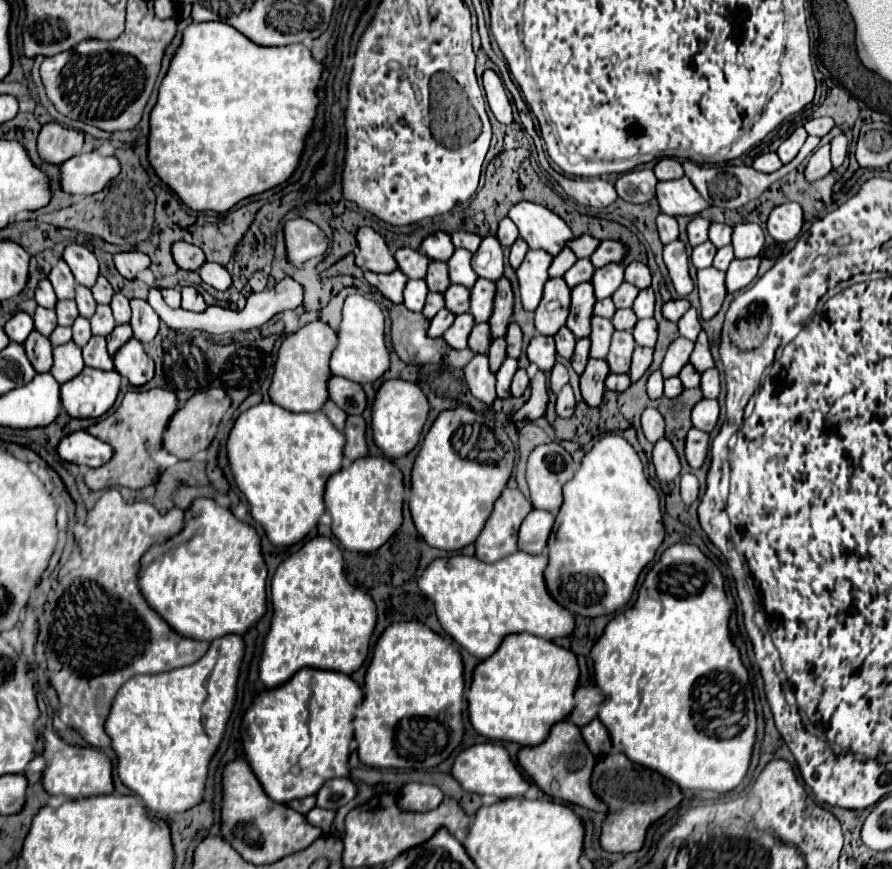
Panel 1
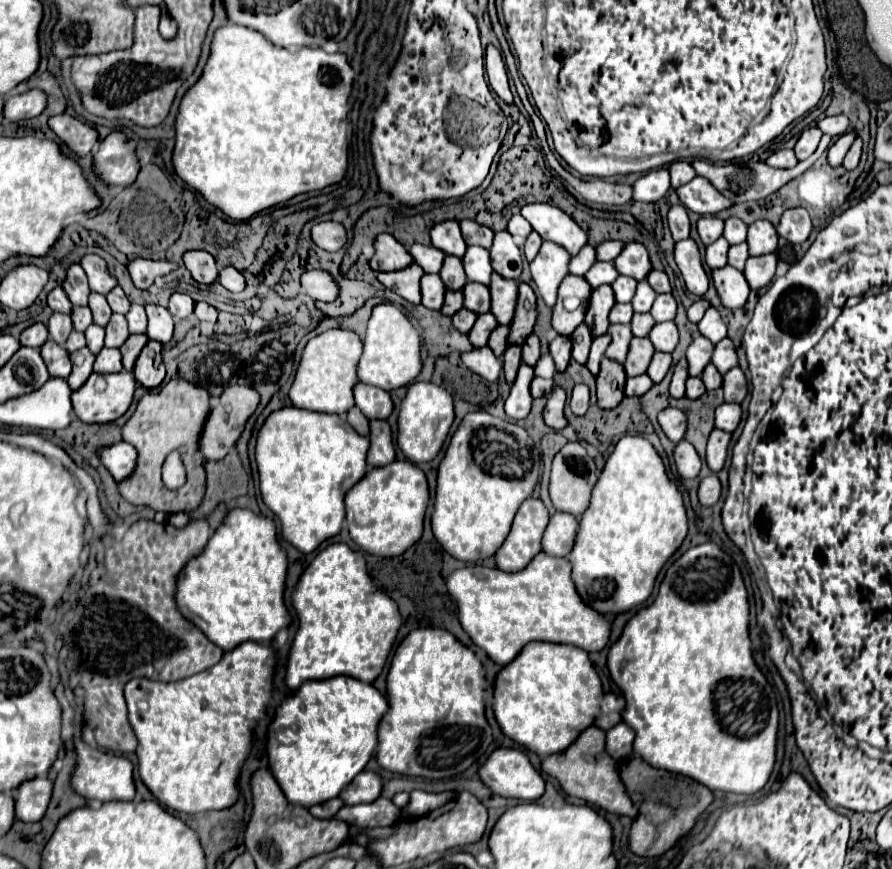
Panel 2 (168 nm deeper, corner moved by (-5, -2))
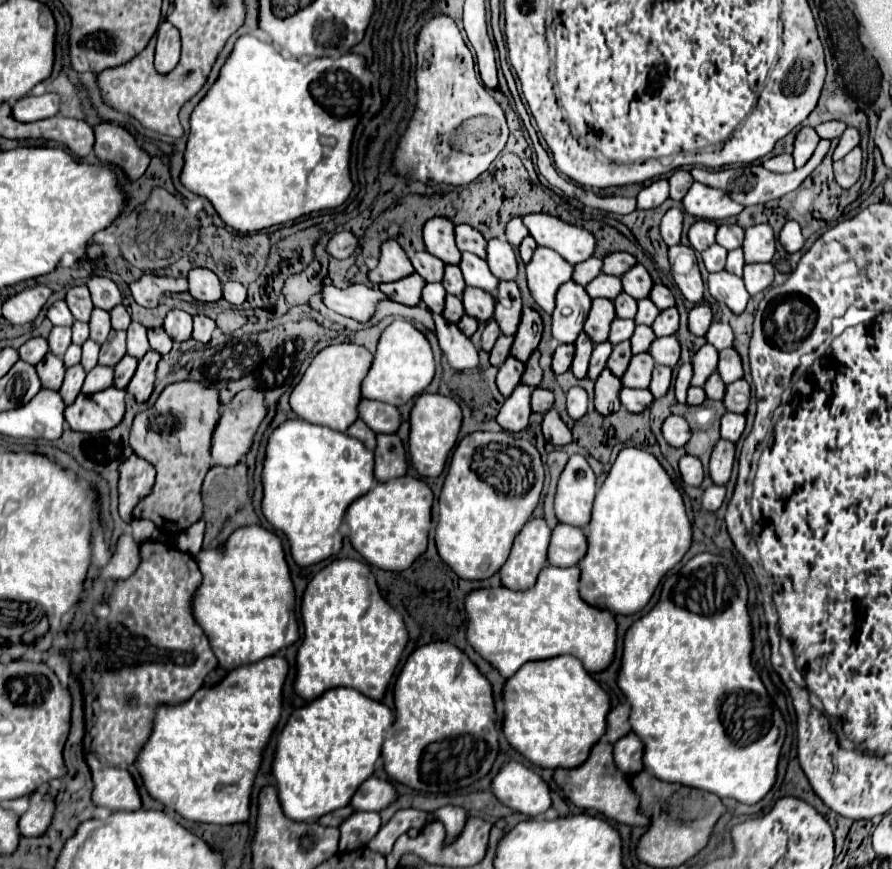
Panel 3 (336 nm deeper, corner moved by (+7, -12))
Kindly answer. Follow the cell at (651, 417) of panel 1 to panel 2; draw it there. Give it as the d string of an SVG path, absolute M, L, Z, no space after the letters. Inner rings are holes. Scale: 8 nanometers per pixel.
M666 407L658 413L658 423L672 443L678 443L686 433L686 415L676 407Z

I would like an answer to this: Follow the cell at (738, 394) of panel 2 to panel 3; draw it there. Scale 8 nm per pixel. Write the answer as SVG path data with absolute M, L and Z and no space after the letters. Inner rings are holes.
M738 379L726 387L724 405L732 413L746 413L750 405L750 385L744 379Z

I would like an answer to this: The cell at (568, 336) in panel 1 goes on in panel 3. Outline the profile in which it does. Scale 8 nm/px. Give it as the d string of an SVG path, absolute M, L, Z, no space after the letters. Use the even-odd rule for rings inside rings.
M584 331L578 335L574 345L576 345L576 353L574 353L574 361L572 361L572 373L578 379L582 379L588 373L588 363L590 363L590 355L592 355L594 345L592 345L590 337Z

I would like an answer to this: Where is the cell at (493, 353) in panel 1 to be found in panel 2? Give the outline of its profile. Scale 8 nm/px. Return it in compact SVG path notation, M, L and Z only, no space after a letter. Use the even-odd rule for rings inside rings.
M508 345L504 355L504 375L506 375L506 381L512 383L514 377L516 377L516 371L518 371L518 365L522 363L522 347L520 345Z

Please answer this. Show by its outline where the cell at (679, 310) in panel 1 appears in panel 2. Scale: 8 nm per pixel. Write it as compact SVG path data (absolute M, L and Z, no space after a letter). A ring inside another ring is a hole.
M700 299L700 301L696 301L696 303L692 303L690 307L688 307L688 319L692 321L692 323L698 323L700 319L702 319L702 315L704 315L704 311L710 307L710 303L708 301L704 301L704 299Z

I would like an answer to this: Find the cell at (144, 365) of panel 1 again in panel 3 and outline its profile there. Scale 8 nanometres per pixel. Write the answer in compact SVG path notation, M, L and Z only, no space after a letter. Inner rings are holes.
M150 351L146 353L146 357L138 363L138 369L128 385L128 393L134 395L134 399L138 403L144 403L150 393L152 393L152 387L154 387L154 379L156 379L156 365L158 365L158 359L160 355L156 351Z

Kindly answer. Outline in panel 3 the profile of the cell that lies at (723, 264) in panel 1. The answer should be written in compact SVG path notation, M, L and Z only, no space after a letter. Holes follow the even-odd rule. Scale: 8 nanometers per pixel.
M738 247L738 249L732 249L728 253L728 261L726 261L726 271L730 273L736 273L736 275L742 275L742 267L746 265L744 261L744 251Z

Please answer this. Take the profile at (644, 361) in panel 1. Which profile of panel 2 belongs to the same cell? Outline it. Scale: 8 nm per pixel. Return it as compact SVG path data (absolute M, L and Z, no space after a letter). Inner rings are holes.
M656 351L652 355L652 363L648 365L648 371L646 375L654 381L654 383L660 383L664 379L664 375L668 373L670 369L670 363L672 363L672 357L670 353L662 353L662 351Z

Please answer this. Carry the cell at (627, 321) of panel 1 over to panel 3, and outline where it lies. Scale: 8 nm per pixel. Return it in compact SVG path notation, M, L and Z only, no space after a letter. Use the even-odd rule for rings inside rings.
M636 325L636 331L634 331L632 339L630 339L630 343L632 343L632 353L638 355L638 353L648 351L654 339L656 339L656 335L654 335L652 327L648 327L648 325Z

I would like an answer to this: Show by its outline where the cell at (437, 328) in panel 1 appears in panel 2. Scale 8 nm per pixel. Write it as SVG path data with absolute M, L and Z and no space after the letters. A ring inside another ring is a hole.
M460 309L456 315L452 315L452 323L456 323L456 329L464 331L464 333L472 329L474 321L476 321L476 313L466 311L466 309Z

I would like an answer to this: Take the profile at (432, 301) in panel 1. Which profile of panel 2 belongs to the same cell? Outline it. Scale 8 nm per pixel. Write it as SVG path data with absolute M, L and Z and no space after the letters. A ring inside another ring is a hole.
M446 291L446 295L444 295L444 307L442 307L444 315L452 317L458 309L462 309L462 293L460 291Z

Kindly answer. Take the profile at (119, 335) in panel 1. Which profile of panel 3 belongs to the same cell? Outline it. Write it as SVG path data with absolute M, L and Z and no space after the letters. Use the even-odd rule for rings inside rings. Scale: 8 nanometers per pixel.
M126 355L126 357L120 361L120 365L114 367L114 371L116 371L114 387L118 387L118 389L126 389L128 383L130 383L130 379L132 379L132 375L136 373L136 365L138 365L138 361L136 361L134 357Z

